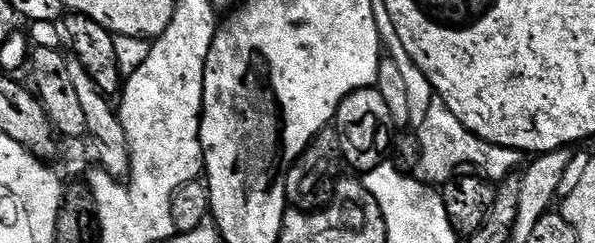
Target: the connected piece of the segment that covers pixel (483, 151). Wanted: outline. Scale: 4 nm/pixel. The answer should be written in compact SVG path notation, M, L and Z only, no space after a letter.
M436 97L430 99L429 108L426 109L425 116L421 119L421 128L416 128L415 131L421 146L419 161L415 168L415 178L419 182L443 185L462 169L476 169L484 178L490 181L500 181L510 178L522 166L522 152L491 145L475 137L475 133L467 130L459 121L459 117L455 117L455 113L447 109L444 101Z

